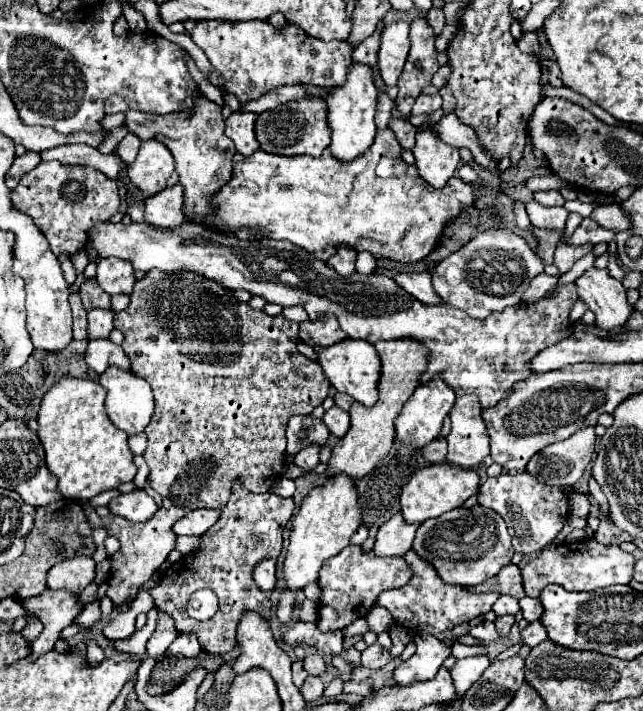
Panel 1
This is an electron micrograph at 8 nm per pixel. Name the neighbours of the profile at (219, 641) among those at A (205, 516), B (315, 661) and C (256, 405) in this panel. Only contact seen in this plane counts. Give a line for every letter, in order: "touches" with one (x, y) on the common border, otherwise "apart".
A: touches (212, 525)
B: apart
C: touches (245, 487)

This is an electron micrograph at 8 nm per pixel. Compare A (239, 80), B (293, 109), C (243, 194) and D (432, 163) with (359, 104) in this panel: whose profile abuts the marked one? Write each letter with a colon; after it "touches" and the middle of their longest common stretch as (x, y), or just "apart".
A: touches (345, 77)
B: touches (327, 122)
C: touches (357, 156)
D: apart

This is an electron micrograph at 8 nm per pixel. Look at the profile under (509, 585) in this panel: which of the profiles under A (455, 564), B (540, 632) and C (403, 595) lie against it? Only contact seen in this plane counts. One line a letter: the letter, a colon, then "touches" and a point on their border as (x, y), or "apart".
A: touches (489, 578)
B: apart
C: touches (481, 593)

